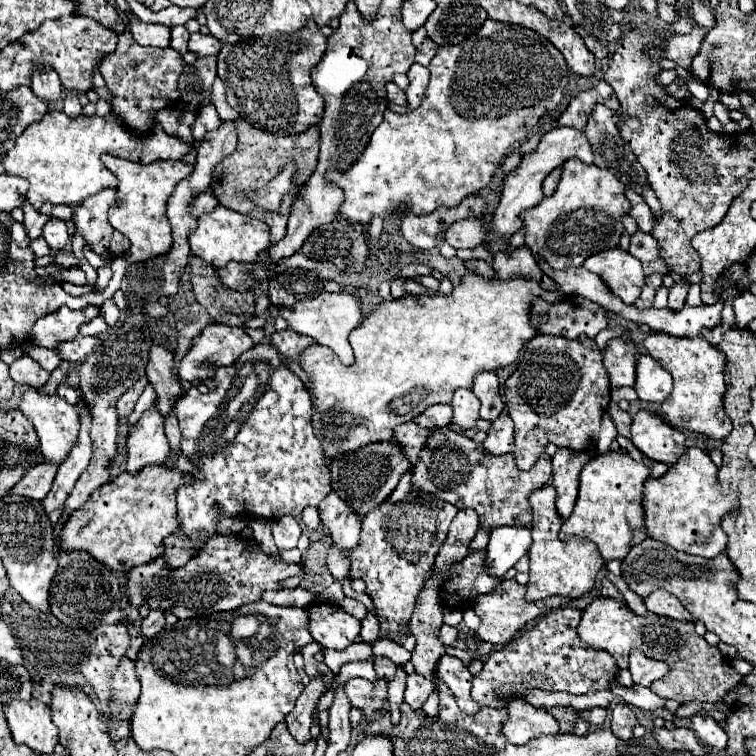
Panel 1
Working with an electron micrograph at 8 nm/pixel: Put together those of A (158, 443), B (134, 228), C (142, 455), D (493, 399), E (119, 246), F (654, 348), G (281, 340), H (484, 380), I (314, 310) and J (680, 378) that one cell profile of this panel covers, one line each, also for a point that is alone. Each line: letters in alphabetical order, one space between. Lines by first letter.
A C
B
D H
E
F J
G
I

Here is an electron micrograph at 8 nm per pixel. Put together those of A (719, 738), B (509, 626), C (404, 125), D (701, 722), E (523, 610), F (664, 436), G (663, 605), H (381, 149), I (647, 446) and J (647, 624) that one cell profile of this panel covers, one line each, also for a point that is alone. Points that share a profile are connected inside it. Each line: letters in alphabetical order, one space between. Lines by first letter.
A D
B E
C H
F I
G
J

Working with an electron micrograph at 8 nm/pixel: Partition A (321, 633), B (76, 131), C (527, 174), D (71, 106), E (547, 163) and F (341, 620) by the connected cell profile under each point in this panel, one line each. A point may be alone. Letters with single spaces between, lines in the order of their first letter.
A F
B
C E
D

